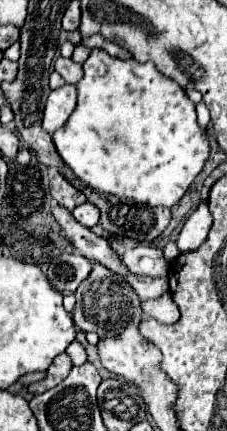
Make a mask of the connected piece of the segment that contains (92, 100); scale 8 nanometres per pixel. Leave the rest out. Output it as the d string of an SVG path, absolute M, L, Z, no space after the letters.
M92 48L90 50L90 56L88 60L84 62L84 76L80 78L80 82L76 84L76 90L78 90L78 104L76 104L76 110L72 112L72 116L68 118L68 122L64 124L64 128L56 130L52 134L54 138L54 144L56 144L56 150L58 154L62 156L62 160L72 168L72 172L90 188L98 190L98 192L106 192L106 194L114 194L114 196L120 196L125 200L130 200L134 204L146 204L146 206L166 206L170 208L172 204L176 204L184 192L188 190L188 186L192 184L192 180L200 174L204 162L208 160L208 136L200 130L198 122L196 122L196 110L194 110L194 104L190 102L190 98L186 96L186 92L170 78L166 78L164 74L160 74L156 70L156 66L152 62L146 62L146 64L140 64L136 60L120 60L120 58L114 58L110 56L106 50L102 48Z

